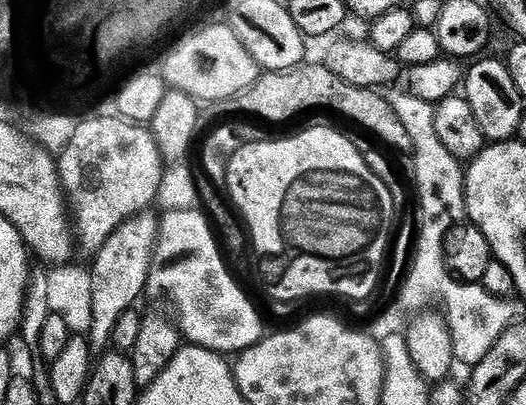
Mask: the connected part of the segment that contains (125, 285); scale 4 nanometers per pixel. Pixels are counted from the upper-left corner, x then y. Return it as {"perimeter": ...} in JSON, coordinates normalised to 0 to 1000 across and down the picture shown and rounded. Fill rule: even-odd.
{"perimeter":[[[281,531],[253,536],[226,556],[217,578],[211,578],[205,595],[196,602],[190,617],[179,625],[177,657],[171,654],[173,677],[173,805],[165,837],[171,867],[192,874],[209,852],[213,820],[236,770],[251,763],[257,741],[278,719],[279,704],[268,691],[268,622],[291,622],[298,595],[300,546],[283,543]]]}

